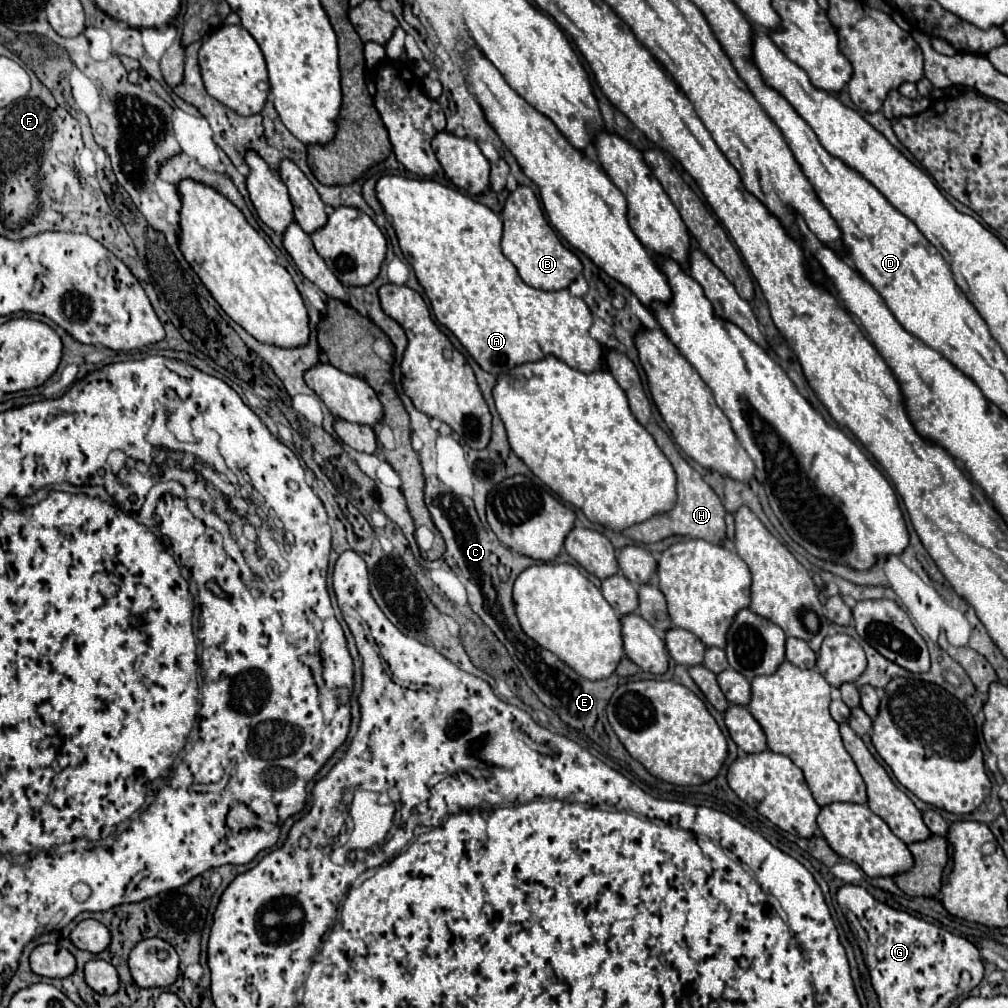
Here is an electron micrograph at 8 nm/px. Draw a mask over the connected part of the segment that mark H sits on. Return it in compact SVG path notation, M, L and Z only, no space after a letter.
M649 422L647 426L647 432L655 438L657 446L661 448L661 452L669 458L669 462L673 464L675 468L675 474L677 474L677 506L671 510L671 512L665 512L665 514L657 514L653 516L651 520L645 520L641 524L635 524L631 528L627 528L623 534L627 538L631 538L633 542L637 544L651 544L651 542L659 542L663 538L669 538L669 536L687 536L687 538L703 538L711 544L723 544L727 534L725 534L725 508L723 508L723 502L721 498L705 484L705 480L701 478L699 472L695 472L685 458L681 458L677 446L673 444L673 440L653 422Z

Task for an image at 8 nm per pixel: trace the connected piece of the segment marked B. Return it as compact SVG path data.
M519 186L515 192L509 194L501 212L501 220L505 226L501 244L503 254L515 264L525 284L541 290L563 290L581 274L581 260L575 256L575 252L563 246L559 236L547 222L535 192L529 186Z

